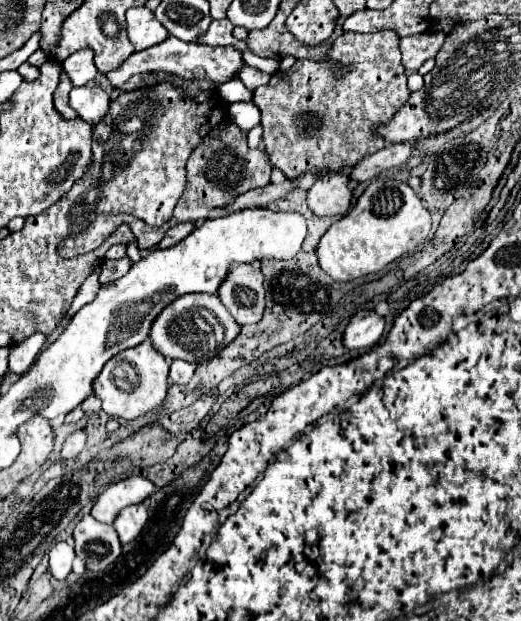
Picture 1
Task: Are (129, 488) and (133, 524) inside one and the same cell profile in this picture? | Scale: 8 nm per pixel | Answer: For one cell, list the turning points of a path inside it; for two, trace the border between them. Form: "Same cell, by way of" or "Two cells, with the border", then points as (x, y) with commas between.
Two cells, with the border (113, 525), (115, 518), (117, 518), (119, 512), (121, 512), (123, 508), (138, 503), (143, 503)

